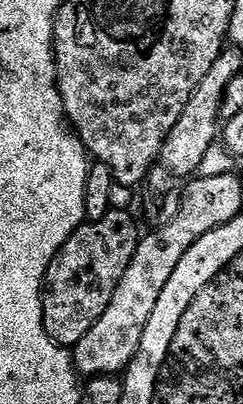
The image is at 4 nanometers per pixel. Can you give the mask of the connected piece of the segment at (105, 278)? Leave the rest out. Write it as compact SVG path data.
M109 209L108 214L102 219L88 221L77 227L70 235L70 239L66 239L58 255L54 255L48 273L44 276L42 296L44 298L44 326L50 339L56 344L75 347L84 338L86 331L90 331L90 327L94 327L94 323L102 319L106 307L110 307L110 299L114 299L114 291L122 275L126 275L126 267L130 267L134 259L134 251L140 245L142 229L136 226L132 215L127 209Z

